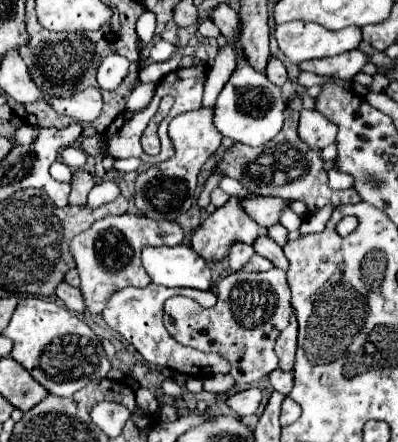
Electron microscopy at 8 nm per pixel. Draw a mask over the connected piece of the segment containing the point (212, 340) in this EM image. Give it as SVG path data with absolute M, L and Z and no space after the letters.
M271 268L267 272L231 272L227 274L219 284L217 284L217 304L213 308L201 308L193 300L183 298L183 296L173 296L165 302L165 328L169 334L183 346L201 350L201 352L215 352L223 356L229 364L231 370L229 374L235 378L237 384L251 384L257 382L265 376L269 376L277 368L277 356L273 352L273 344L277 334L289 324L289 314L291 314L291 292L287 284L287 276L283 270Z

